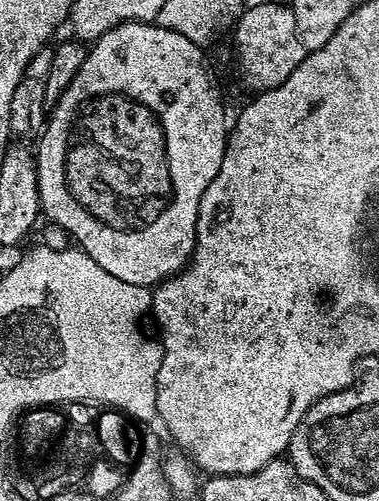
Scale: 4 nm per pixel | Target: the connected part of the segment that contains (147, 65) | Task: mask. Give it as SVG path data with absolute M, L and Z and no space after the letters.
M126 21L124 25L105 31L88 48L85 63L81 63L81 71L77 71L77 79L73 79L58 101L54 102L38 138L39 153L37 149L34 158L42 216L60 225L75 240L72 242L88 253L93 263L97 263L97 267L105 267L109 275L117 275L117 279L125 283L154 287L187 268L191 253L195 250L195 228L201 195L205 195L205 187L213 183L213 175L221 171L221 159L225 155L229 132L229 117L227 121L223 114L223 97L219 94L219 85L203 58L203 52L200 46L185 39L185 35L177 35L177 31L169 31L158 23Z

